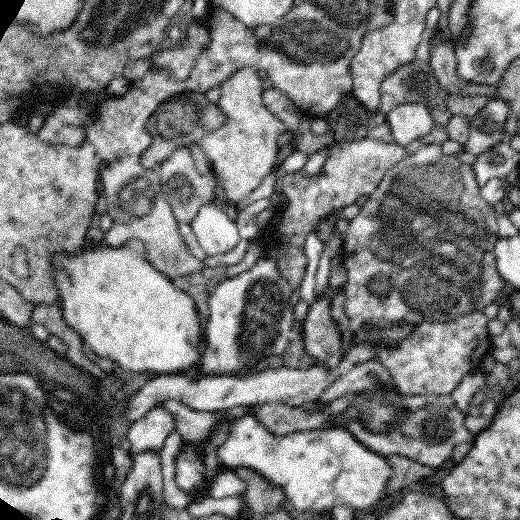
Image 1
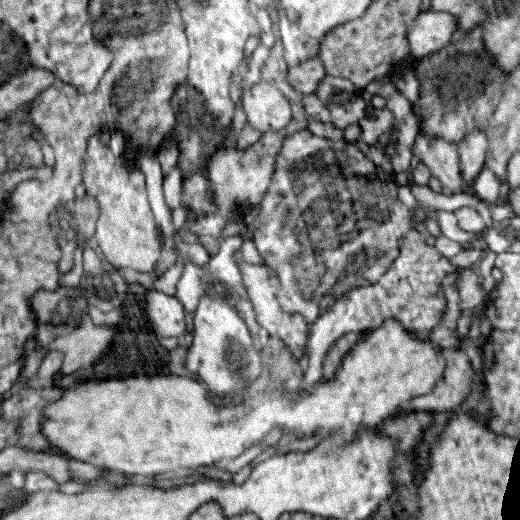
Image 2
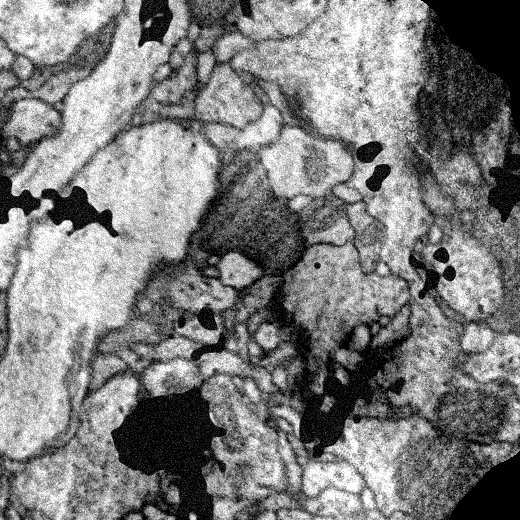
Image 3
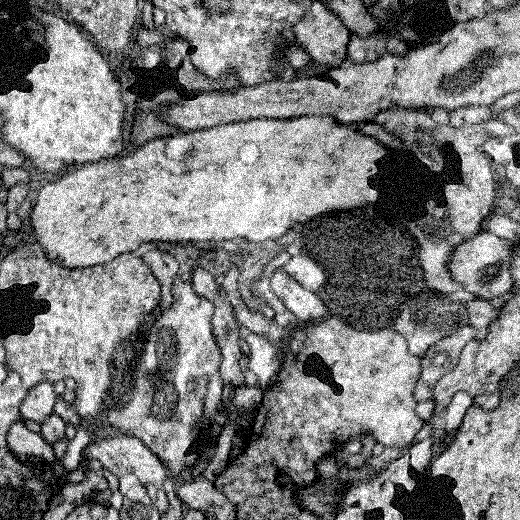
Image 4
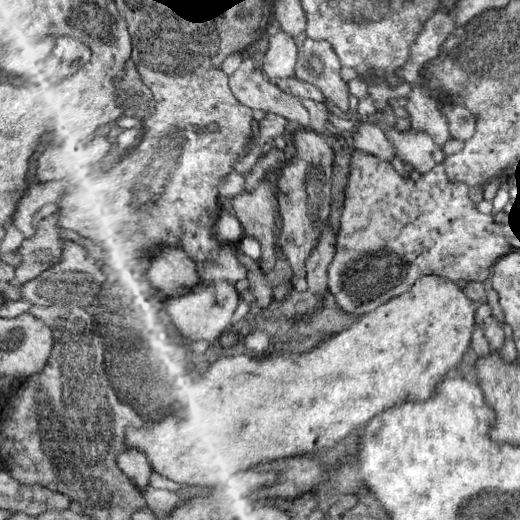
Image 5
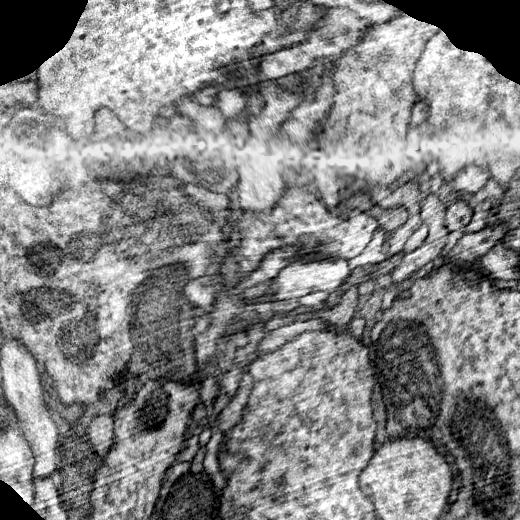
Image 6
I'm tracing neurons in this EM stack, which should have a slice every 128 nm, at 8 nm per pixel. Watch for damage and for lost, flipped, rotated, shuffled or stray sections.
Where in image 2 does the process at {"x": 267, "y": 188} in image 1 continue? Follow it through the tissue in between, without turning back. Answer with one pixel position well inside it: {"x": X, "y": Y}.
{"x": 185, "y": 253}

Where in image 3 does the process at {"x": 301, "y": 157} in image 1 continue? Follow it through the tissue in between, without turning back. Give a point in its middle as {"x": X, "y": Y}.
{"x": 352, "y": 361}

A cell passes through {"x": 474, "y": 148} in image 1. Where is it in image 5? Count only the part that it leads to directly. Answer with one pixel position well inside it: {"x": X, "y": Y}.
{"x": 316, "y": 62}

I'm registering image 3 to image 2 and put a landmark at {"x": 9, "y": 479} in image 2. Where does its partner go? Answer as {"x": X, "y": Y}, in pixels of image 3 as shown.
{"x": 196, "y": 37}

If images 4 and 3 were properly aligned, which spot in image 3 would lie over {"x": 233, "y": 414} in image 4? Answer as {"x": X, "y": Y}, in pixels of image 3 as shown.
{"x": 277, "y": 402}

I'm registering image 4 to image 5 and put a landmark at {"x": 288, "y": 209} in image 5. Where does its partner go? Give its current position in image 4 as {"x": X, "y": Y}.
{"x": 191, "y": 375}

